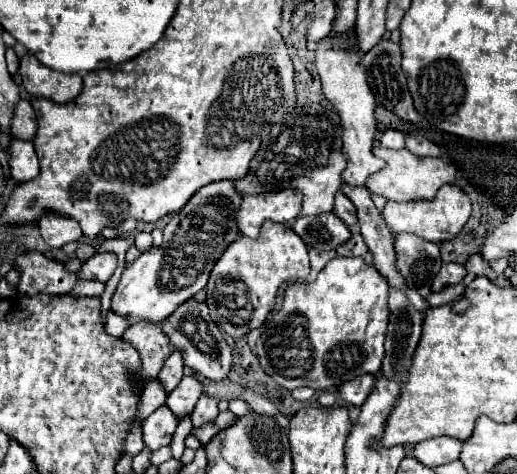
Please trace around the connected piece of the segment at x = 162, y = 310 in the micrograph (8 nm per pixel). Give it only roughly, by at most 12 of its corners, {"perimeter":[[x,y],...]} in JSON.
{"perimeter":[[233,181],[201,187],[163,245],[123,271],[111,309],[161,323],[237,237]]}

